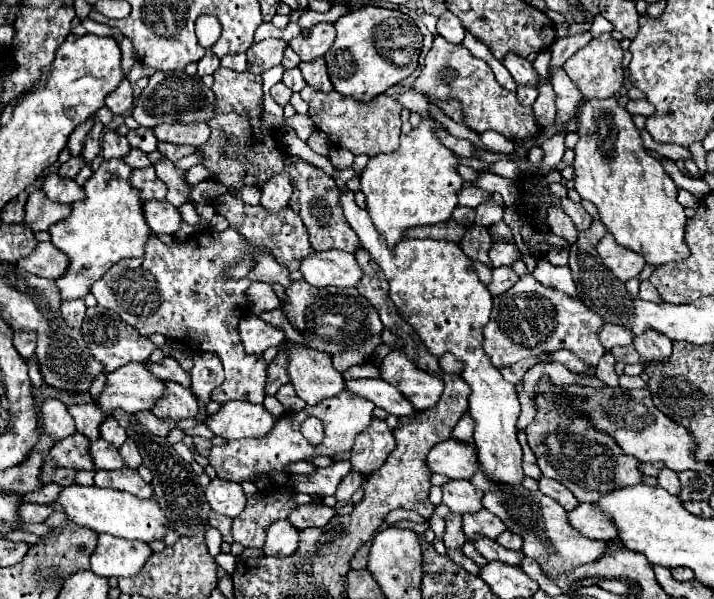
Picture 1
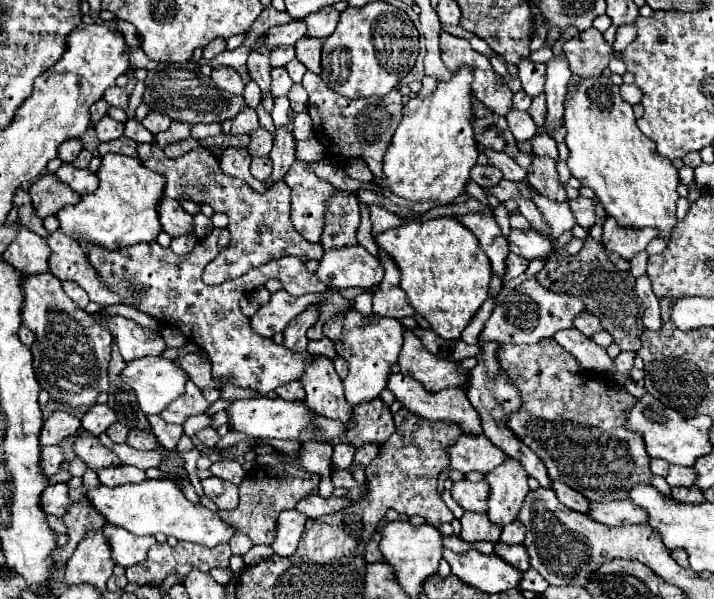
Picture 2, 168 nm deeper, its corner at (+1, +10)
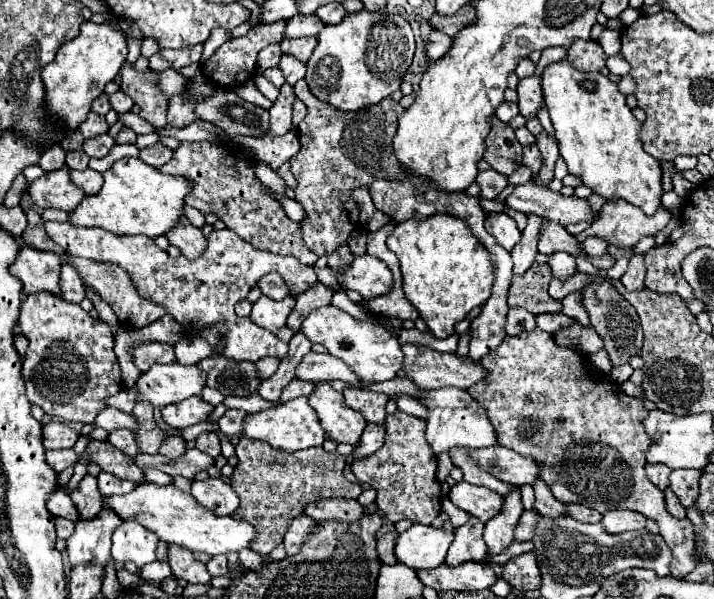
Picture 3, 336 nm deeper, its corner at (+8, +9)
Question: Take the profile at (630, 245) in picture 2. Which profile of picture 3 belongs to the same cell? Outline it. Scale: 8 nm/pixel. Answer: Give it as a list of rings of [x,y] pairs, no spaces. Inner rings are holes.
[[[622,199],[616,203],[606,203],[596,217],[596,221],[582,233],[574,236],[579,242],[587,237],[600,237],[618,249],[634,247],[642,237],[656,237],[670,221],[670,213],[660,207],[656,215],[648,217],[638,207],[624,203]]]

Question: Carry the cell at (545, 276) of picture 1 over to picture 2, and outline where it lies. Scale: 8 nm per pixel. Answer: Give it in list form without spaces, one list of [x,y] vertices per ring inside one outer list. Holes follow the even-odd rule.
[[[511,230],[509,250],[527,258],[527,260],[533,260],[537,256],[549,256],[551,254],[551,242],[547,242],[547,238],[537,234],[535,230],[527,230],[527,232]]]

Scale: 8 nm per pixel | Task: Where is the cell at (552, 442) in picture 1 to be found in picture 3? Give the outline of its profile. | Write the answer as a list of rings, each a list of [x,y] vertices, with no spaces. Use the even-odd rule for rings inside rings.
[[[534,329],[530,333],[520,333],[516,337],[504,337],[496,351],[484,355],[480,361],[486,369],[486,377],[468,389],[470,397],[478,401],[488,413],[492,427],[496,429],[498,443],[518,451],[520,455],[532,457],[540,465],[540,477],[552,489],[554,497],[562,503],[580,503],[600,513],[608,509],[632,509],[654,519],[660,527],[660,535],[666,545],[672,549],[670,571],[672,577],[682,579],[696,565],[692,563],[694,547],[694,525],[690,519],[676,519],[668,515],[664,507],[662,491],[646,477],[644,451],[648,449],[648,435],[642,427],[644,415],[648,409],[642,405],[642,399],[628,397],[620,385],[608,381],[604,375],[592,375],[580,365],[586,365],[586,359],[566,347],[558,347],[552,335]],[[548,365],[566,365],[558,367],[560,371],[550,371]]]

